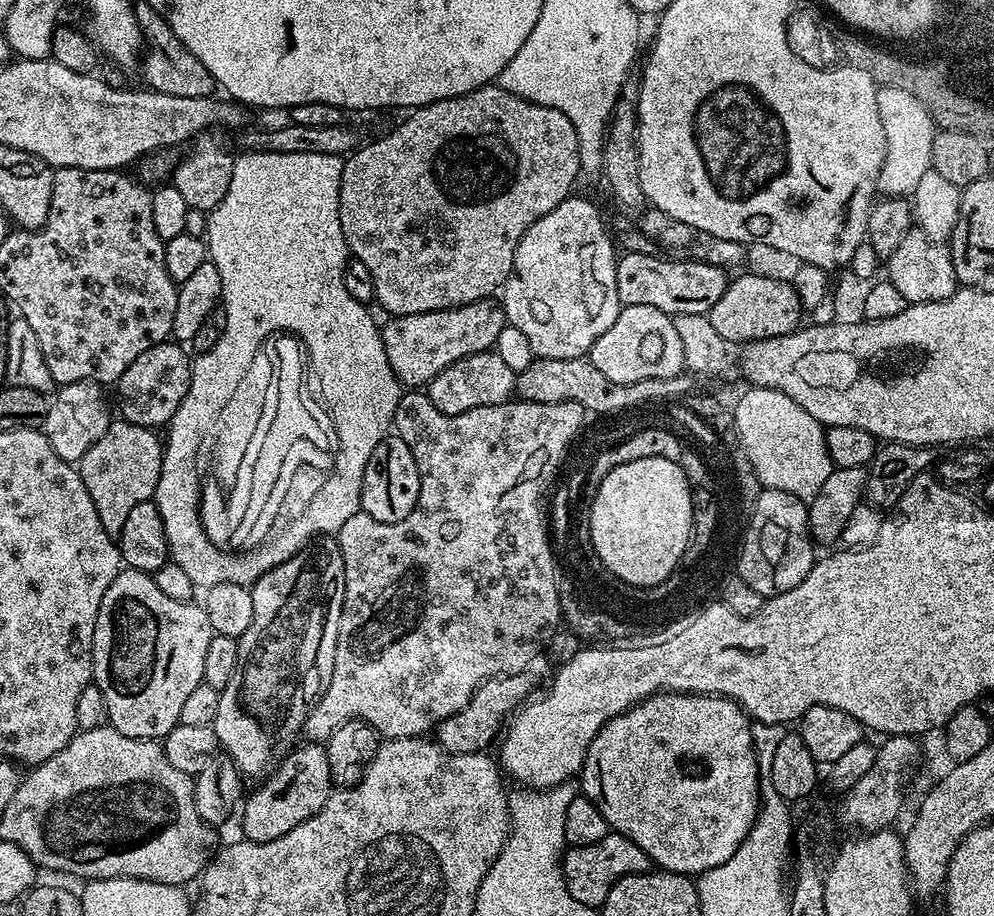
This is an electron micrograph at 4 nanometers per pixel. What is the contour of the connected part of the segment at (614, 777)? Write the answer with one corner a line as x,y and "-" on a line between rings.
658,692
648,696
640,703
632,705
621,716
616,716
598,730
594,742
590,742
588,753
584,759
584,767
578,773
578,784
582,794
602,810
602,818
606,818
609,829
629,836
637,846
652,860
653,865
659,866
665,872
682,872
692,878
714,866
722,866
726,858
734,855
734,850
742,846
746,834
752,829
756,814
762,803
760,787
760,763
756,761
756,745
754,743
754,728
750,717
739,704
724,696
706,696
690,692

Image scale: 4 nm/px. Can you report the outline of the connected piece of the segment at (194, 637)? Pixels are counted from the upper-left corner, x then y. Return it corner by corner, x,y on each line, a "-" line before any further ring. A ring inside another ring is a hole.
129,567
121,570
110,582
110,590
102,594
92,639
92,679
106,697
108,724
130,738
160,740
167,736
180,723
186,698
204,679
202,665
213,635
203,603
174,602
174,598
158,590
149,573

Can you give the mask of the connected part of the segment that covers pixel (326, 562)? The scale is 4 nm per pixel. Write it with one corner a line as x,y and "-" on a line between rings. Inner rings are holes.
317,538
304,545
286,562
282,562
276,568
272,568
266,574
262,574
251,585
254,598
254,622
250,622
250,630
242,634
238,641
238,666
234,666
234,678
226,682
226,686
220,689
220,701
218,702
218,714
214,718
212,728
216,731
216,737
220,743
223,755
230,757
234,766
240,771
241,777
248,776
255,782
260,782
269,774
276,771
281,759
288,755
294,741
291,736
300,736
304,723
308,721
308,715
312,713
312,707
320,700
321,694
326,690
330,678
334,674
334,654
338,642
338,622
342,618
344,609
344,563
340,553
340,542
336,538

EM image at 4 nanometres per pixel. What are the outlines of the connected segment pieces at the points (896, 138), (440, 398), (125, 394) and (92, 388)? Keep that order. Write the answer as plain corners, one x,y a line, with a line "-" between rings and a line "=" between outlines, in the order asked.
900,91
880,93
880,114
886,134
886,158
878,174
877,189
885,197
907,197
912,194
922,174
932,166
932,143
937,129
926,106
=
494,350
470,354
442,370
426,385
430,402
442,410
444,416
466,414
466,410
478,410
478,406
498,406
507,404
513,399
516,391
517,373
502,362
502,358
=
176,342
153,344
151,348
138,354
138,358
130,362
130,366
126,366
126,370
114,384
116,396
120,399
119,415
123,419
153,430
163,429
172,421
178,406
182,406
182,398
186,398
192,377
192,360
179,347
183,348
=
79,380
68,383
57,389
56,398
52,398
48,405
47,414
44,418
42,431
51,444
51,448
64,461
74,464
84,456
86,450
90,448
106,432
112,421
112,414
104,394
105,389
94,380

